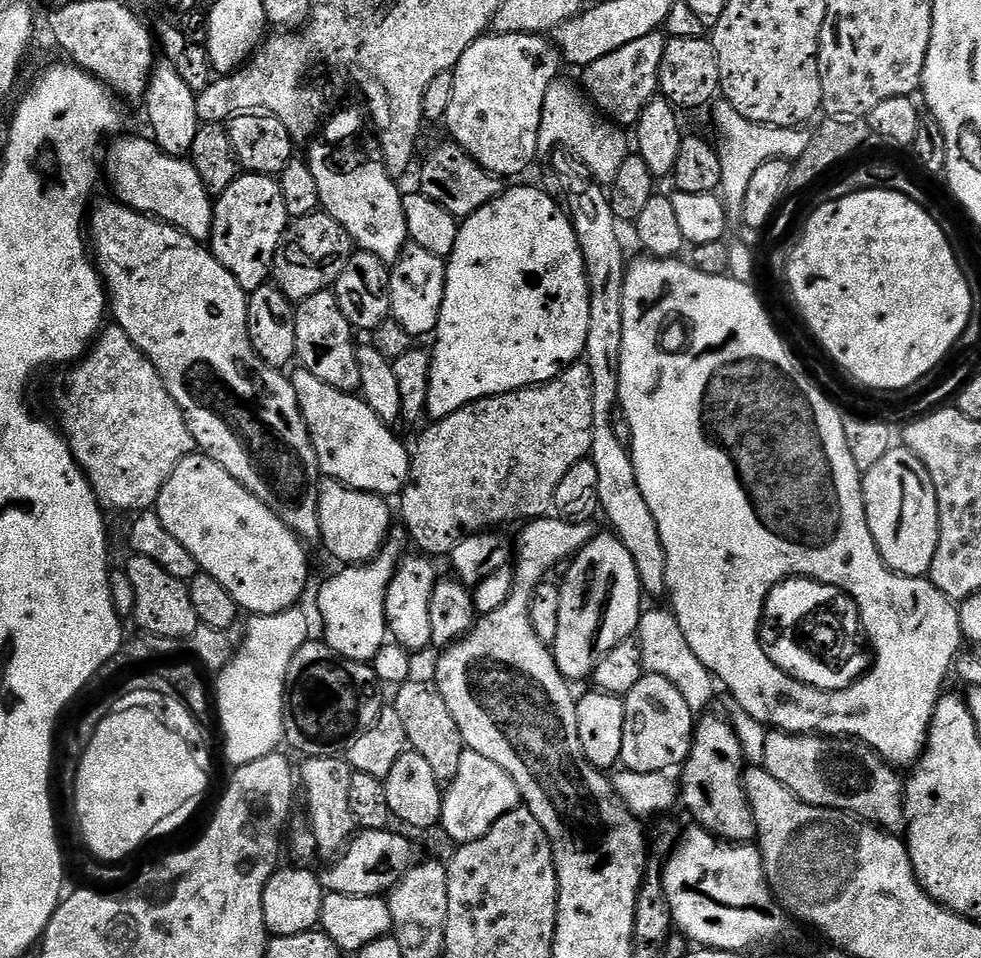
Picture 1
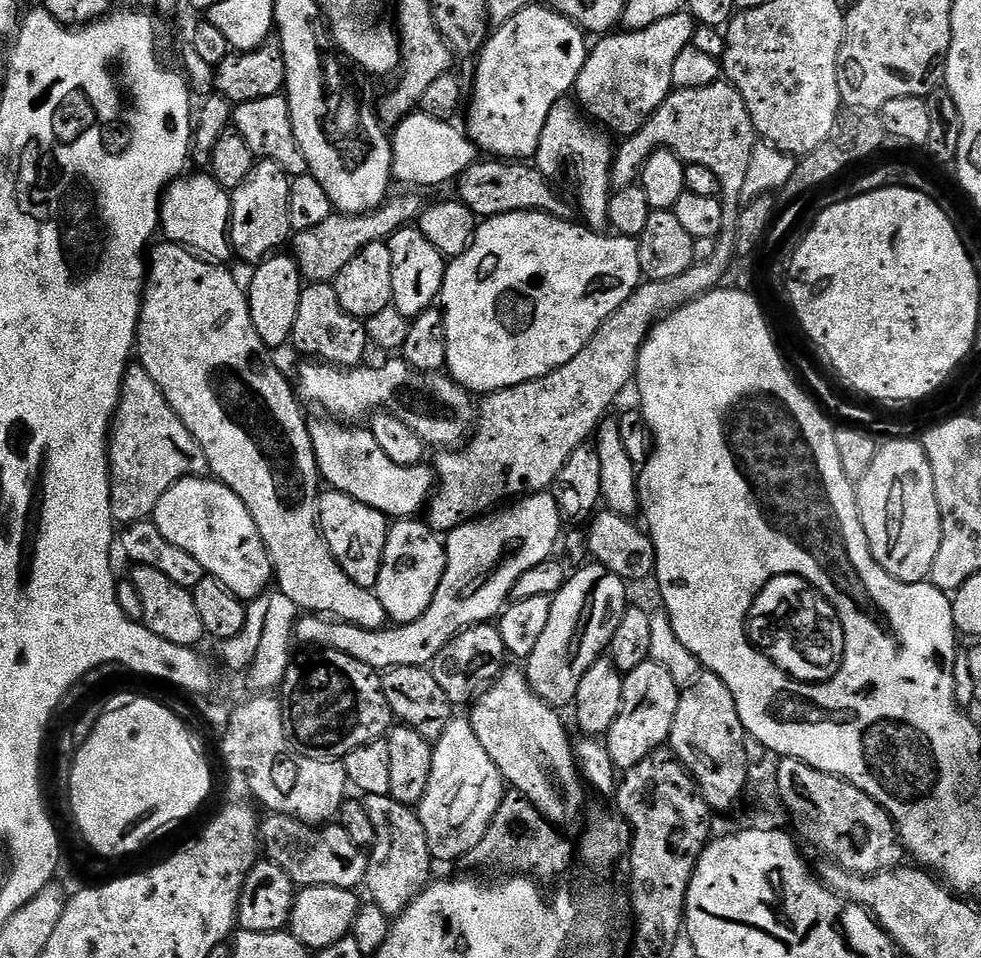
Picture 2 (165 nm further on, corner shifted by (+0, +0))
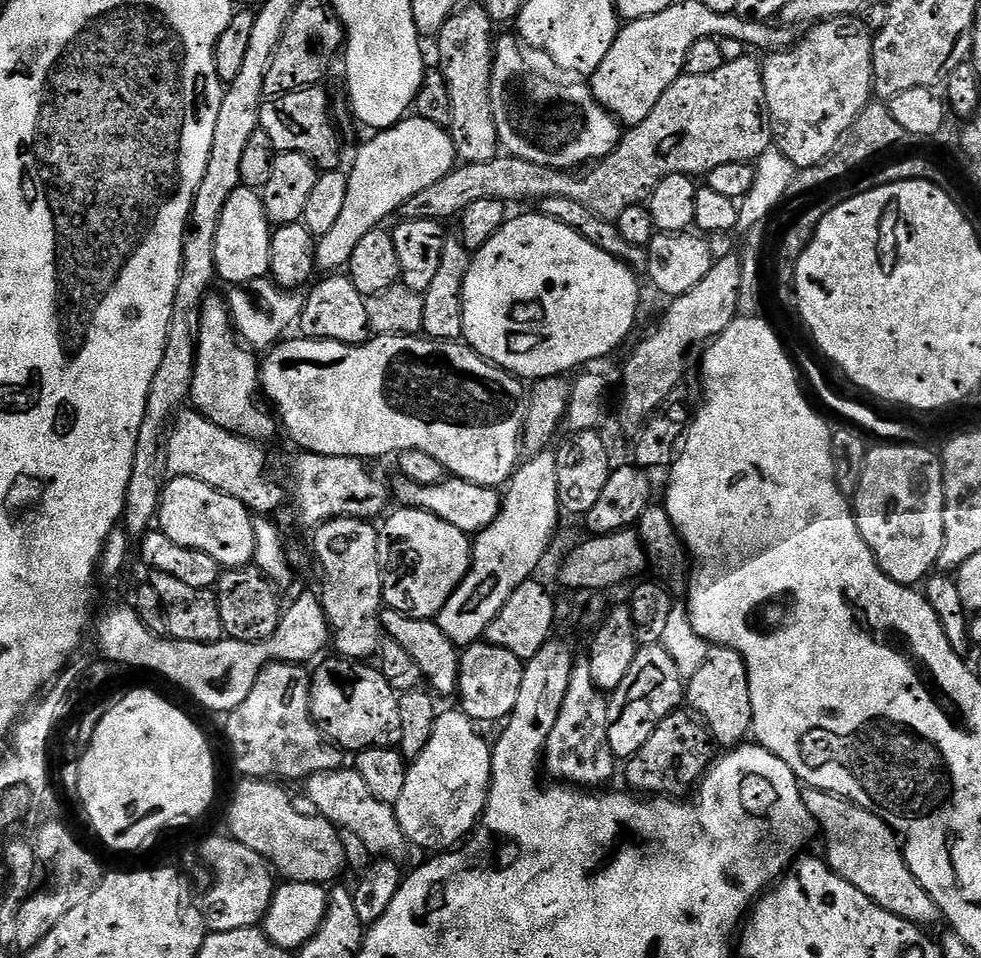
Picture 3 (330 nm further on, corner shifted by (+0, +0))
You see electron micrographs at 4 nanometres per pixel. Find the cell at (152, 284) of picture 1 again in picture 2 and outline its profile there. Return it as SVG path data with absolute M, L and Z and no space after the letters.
M175 242L157 243L150 252L150 291L146 296L146 303L142 313L142 323L138 333L138 356L142 359L142 367L150 373L158 382L160 389L166 394L168 401L172 403L176 413L186 422L186 426L204 445L204 452L208 456L208 462L215 479L219 480L230 490L234 490L248 503L252 516L256 519L256 525L260 530L260 536L264 539L264 545L272 555L274 565L274 580L279 591L284 592L297 604L300 610L308 614L327 614L341 622L356 624L359 628L382 628L389 623L390 617L382 602L376 597L371 588L363 588L351 580L346 570L334 558L330 546L326 542L324 532L320 528L320 494L322 491L322 477L320 467L316 461L316 451L312 445L312 428L300 409L301 397L297 389L284 377L284 372L272 361L273 353L267 344L264 344L254 322L252 311L248 305L248 294L245 285L236 281L236 276L230 269L224 268L223 263L213 262L203 255L197 254L193 249Z

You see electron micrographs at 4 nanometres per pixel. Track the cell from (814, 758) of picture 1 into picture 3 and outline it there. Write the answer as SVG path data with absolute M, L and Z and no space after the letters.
M805 787L803 794L806 808L816 819L822 836L824 832L828 839L828 867L846 878L850 886L862 890L862 894L882 906L882 910L894 914L900 920L908 920L917 926L941 923L940 907L934 898L930 898L930 894L926 894L926 890L922 890L918 878L914 878L904 857L902 841L885 820L833 792Z

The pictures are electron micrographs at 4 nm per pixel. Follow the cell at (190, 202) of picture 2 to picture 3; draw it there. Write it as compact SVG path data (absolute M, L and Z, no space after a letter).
M236 188L234 194L230 194L230 202L226 202L226 210L222 210L222 222L214 242L217 277L224 279L228 286L243 286L251 280L265 279L269 275L272 233L261 193L254 188Z

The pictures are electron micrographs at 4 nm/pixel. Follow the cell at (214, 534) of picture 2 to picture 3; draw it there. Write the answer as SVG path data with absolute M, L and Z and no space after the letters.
M189 476L169 479L160 495L159 531L174 538L178 546L190 546L210 554L225 569L247 568L255 558L254 516L238 498L214 490Z

